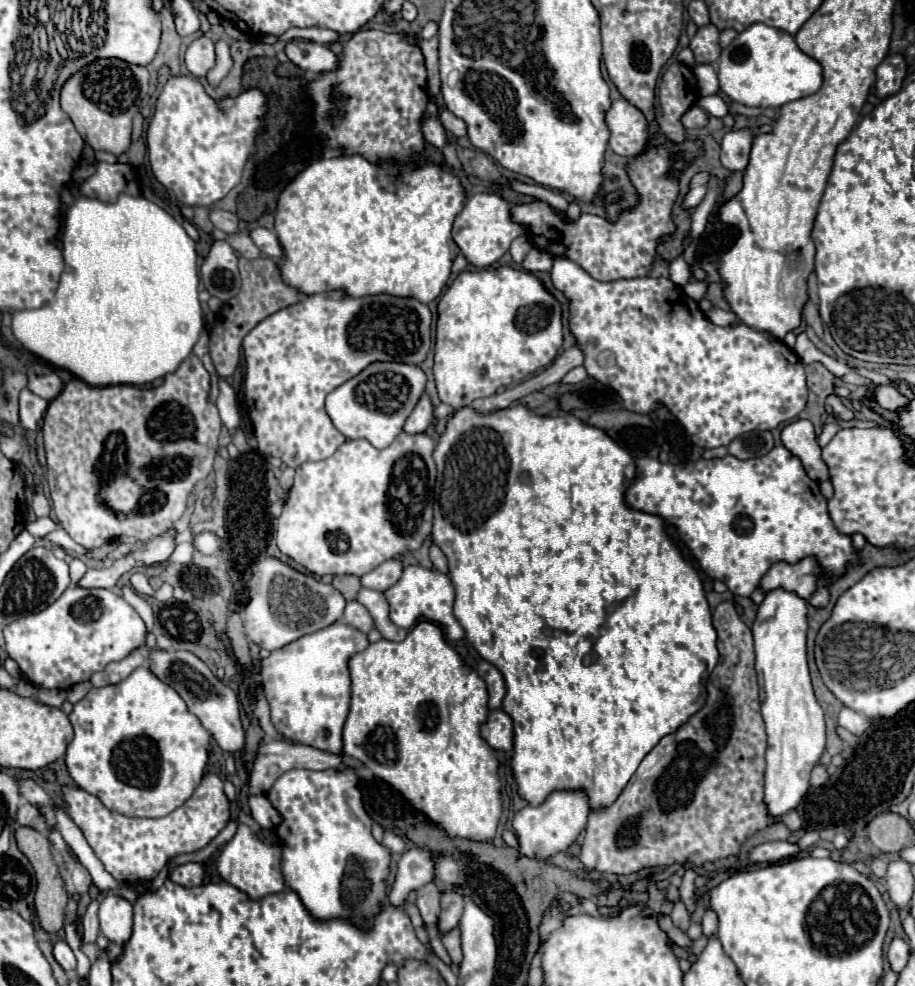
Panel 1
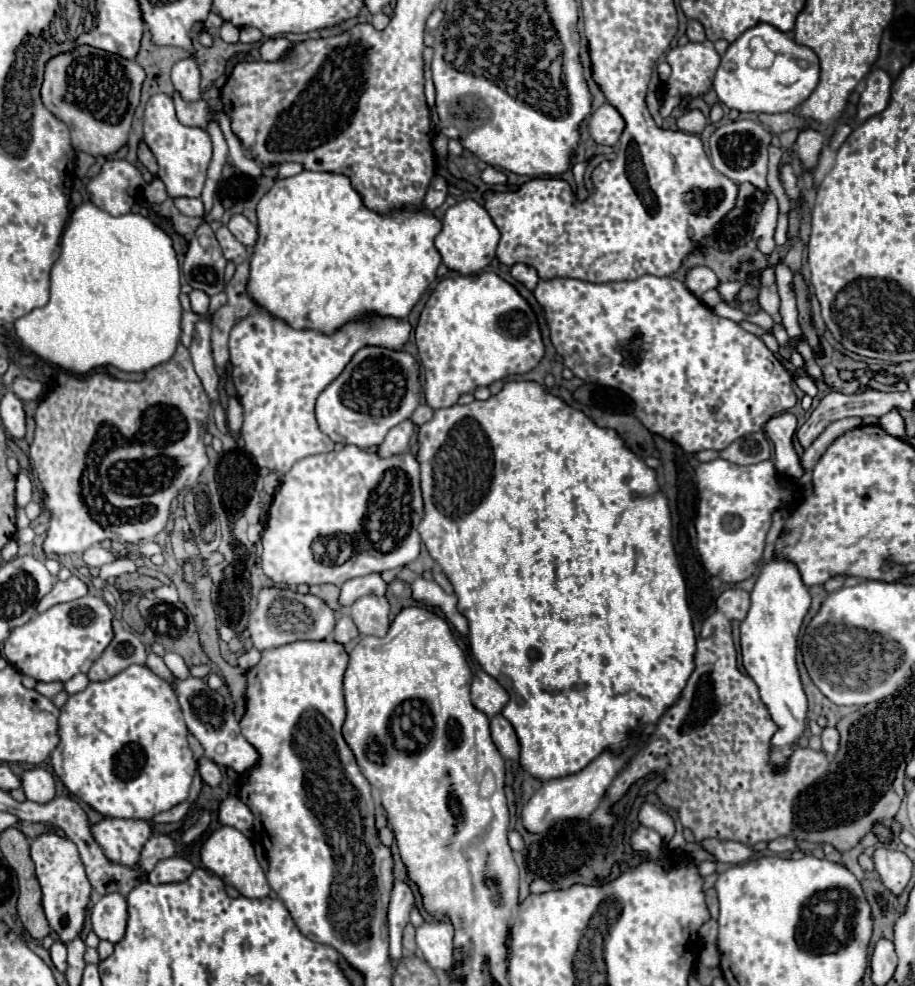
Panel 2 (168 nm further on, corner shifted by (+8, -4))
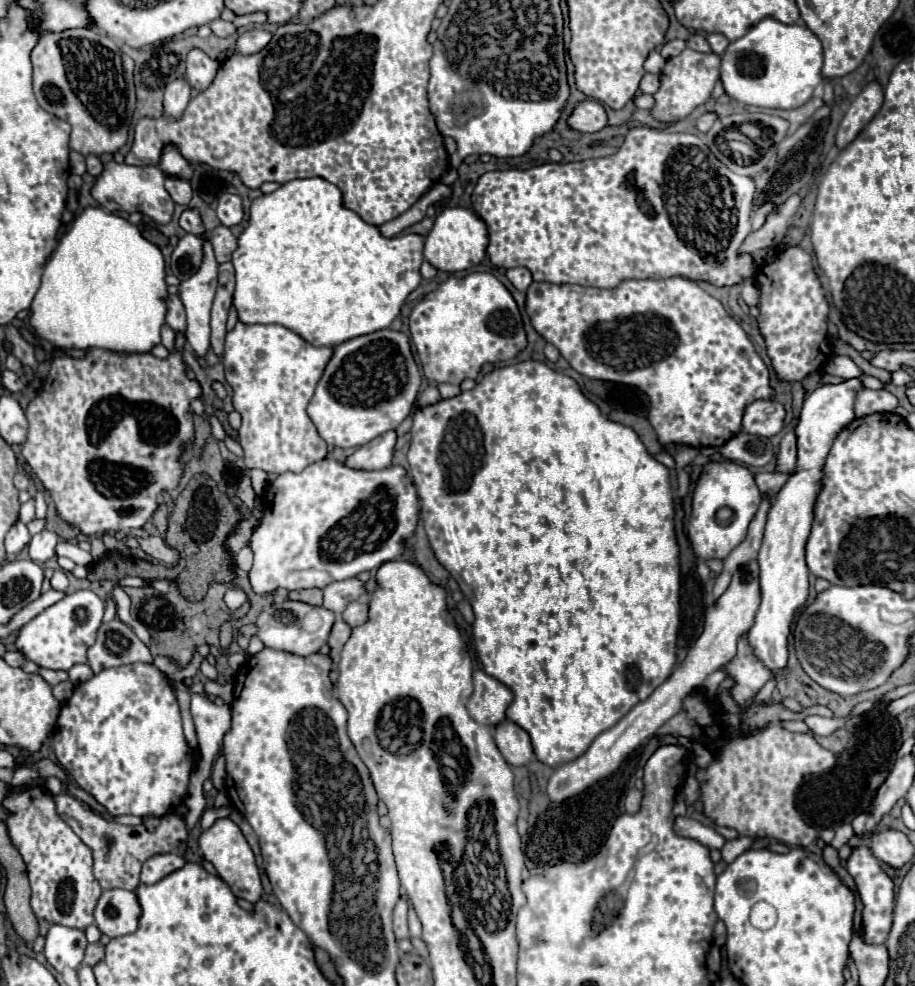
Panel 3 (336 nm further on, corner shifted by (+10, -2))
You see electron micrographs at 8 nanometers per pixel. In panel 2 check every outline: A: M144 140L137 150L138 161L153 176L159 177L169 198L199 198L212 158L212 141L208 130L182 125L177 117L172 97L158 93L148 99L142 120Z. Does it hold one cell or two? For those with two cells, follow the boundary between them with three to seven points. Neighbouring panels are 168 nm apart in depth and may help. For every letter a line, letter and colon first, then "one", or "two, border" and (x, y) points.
A: two, border (144, 139), (158, 166), (156, 175)

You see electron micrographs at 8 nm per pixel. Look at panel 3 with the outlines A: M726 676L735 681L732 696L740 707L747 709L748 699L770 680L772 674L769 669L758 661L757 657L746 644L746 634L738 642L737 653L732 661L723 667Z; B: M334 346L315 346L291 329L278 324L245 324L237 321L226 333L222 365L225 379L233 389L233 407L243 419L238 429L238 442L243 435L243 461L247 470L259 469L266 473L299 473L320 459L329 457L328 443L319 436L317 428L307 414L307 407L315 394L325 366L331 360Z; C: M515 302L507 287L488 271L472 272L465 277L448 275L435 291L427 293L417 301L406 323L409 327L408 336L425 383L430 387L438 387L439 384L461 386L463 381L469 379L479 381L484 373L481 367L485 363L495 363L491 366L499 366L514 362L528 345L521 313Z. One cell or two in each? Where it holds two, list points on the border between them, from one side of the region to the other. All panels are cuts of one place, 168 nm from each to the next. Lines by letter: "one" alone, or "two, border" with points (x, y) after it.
A: one
B: one
C: one

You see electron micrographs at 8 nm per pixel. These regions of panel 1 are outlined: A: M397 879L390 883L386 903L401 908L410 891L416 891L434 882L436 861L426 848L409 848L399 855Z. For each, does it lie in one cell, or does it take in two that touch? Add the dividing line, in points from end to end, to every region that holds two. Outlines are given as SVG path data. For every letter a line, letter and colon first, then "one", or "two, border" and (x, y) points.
A: one

